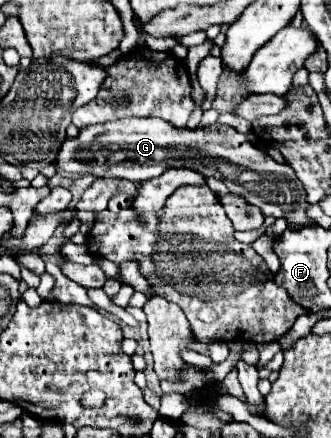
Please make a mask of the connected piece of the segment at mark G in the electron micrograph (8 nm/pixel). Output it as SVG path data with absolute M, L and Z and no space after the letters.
M124 118L124 120L112 120L112 122L104 122L104 124L96 124L96 126L88 126L84 130L80 130L80 134L76 138L66 138L64 144L58 150L56 162L54 162L60 170L70 172L70 174L92 174L98 178L110 178L110 176L118 176L118 178L126 178L130 182L144 182L150 180L158 174L162 174L168 168L192 168L198 170L204 176L212 176L216 180L222 180L228 190L234 196L244 198L248 204L254 204L262 210L262 214L266 216L274 216L274 218L286 218L288 224L304 224L310 226L312 222L306 218L306 190L304 186L298 182L294 170L290 170L288 164L278 164L274 162L266 150L256 148L246 134L236 132L232 126L208 126L208 128L196 128L196 130L188 130L188 128L176 128L170 122L162 120L162 118Z

